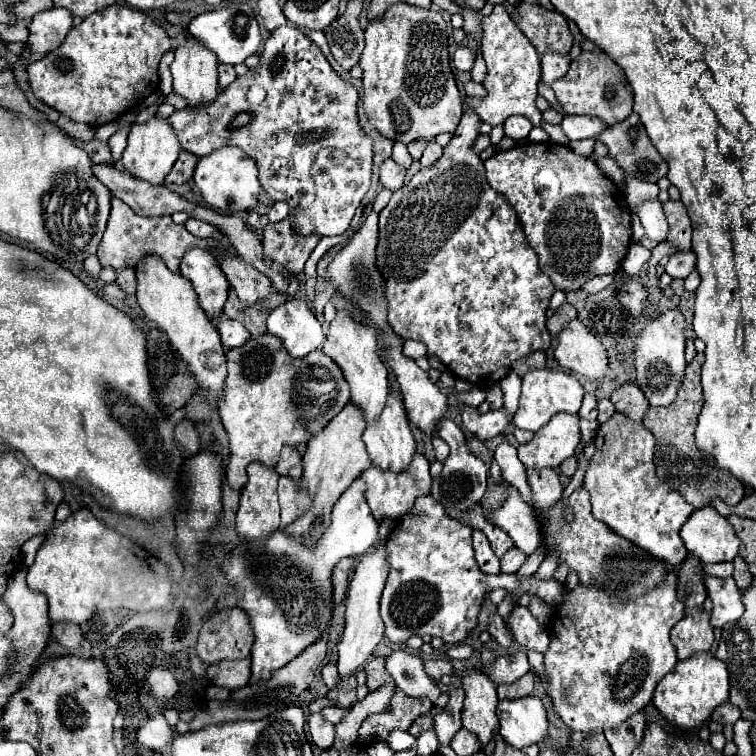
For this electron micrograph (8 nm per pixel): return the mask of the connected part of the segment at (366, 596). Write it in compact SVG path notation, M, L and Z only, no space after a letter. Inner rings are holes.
M383 543L381 547L377 547L377 551L361 557L355 577L351 581L351 589L349 589L349 597L347 597L347 611L345 611L345 629L343 629L343 637L337 645L339 683L347 681L351 675L355 675L363 667L363 663L371 657L375 645L383 639L385 625L383 625L383 619L379 617L379 597L381 597L381 591L385 585L385 575L387 575L387 567L385 567L385 543Z

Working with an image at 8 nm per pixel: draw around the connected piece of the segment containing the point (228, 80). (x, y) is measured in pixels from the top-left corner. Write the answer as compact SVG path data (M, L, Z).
M219 65L219 87L225 89L235 81L235 69L231 65Z

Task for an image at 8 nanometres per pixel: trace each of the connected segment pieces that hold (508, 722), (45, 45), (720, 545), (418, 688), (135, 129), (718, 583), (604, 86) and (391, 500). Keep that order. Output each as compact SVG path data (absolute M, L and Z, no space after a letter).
M529 695L521 699L501 699L496 712L499 717L499 733L509 745L523 749L525 745L541 743L547 739L547 715L539 697Z
M53 7L37 13L29 25L29 39L27 39L29 51L37 57L51 53L61 45L61 39L65 39L65 35L73 29L71 23L73 15L69 15L69 11L65 9Z
M713 507L693 511L681 527L681 539L701 563L733 561L739 553L739 537Z
M391 651L385 657L385 669L395 679L397 687L410 697L435 701L441 695L437 683L425 673L423 659L407 651Z
M153 117L143 125L135 123L131 127L129 141L127 141L127 147L123 151L121 163L123 163L123 167L129 175L133 175L137 179L143 179L143 181L149 181L149 183L155 183L155 185L161 185L165 175L171 171L173 163L177 161L179 151L181 151L181 147L177 143L177 137L173 135L173 131L169 131L167 119Z
M701 571L707 595L713 601L713 613L711 613L711 625L713 627L723 627L731 621L741 619L743 615L743 603L741 603L741 591L737 589L733 577L727 579L717 579L713 575L707 575Z
M583 51L577 59L571 61L571 67L565 77L557 79L551 89L567 115L591 115L599 117L609 127L621 123L633 113L633 97L623 85L623 71L605 55L605 53L587 53Z
M421 453L415 455L409 469L403 471L401 475L393 475L391 471L381 471L379 467L369 467L361 477L367 483L367 501L369 501L371 513L377 521L381 521L385 517L401 519L401 515L405 515L405 511L409 511L409 507L413 507L413 503L419 495L425 495L431 491L431 481L433 481L429 475L429 461Z

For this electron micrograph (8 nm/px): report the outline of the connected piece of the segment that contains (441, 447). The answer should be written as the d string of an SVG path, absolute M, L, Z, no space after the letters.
M433 435L431 437L431 443L433 443L433 449L435 449L435 455L439 461L445 461L447 455L449 455L449 445L439 437L439 435Z

